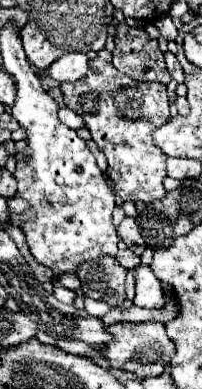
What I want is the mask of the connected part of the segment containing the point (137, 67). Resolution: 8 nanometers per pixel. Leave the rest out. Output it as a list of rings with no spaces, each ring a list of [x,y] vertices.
[[[127,23],[117,29],[111,63],[137,81],[159,81],[163,85],[171,81],[157,39],[151,39],[145,29],[129,27]]]

